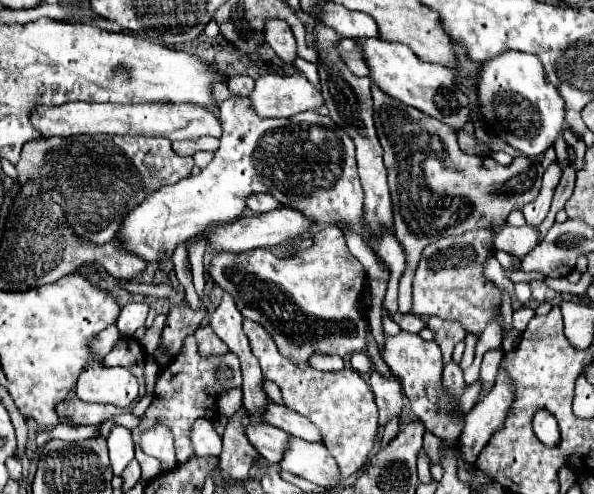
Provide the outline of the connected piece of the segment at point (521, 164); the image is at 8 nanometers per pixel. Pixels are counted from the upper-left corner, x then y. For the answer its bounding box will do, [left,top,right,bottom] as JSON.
[371,83,543,311]

